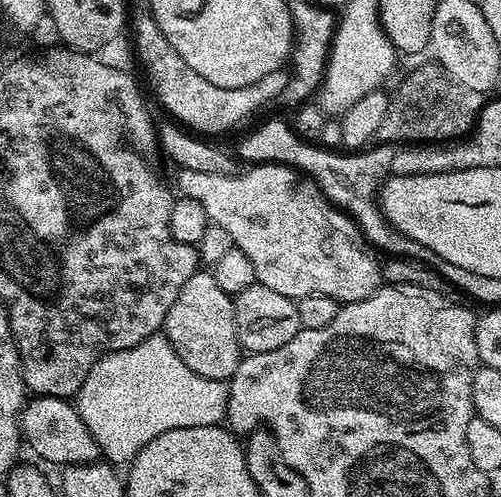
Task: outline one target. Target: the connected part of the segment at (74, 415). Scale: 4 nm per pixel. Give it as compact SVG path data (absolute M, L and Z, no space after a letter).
M45 395L29 398L20 412L20 434L27 450L29 447L38 458L48 463L94 463L101 458L90 429L86 429L86 421L82 421L75 406L66 399Z

